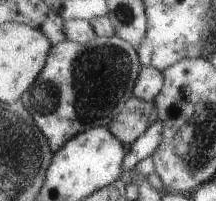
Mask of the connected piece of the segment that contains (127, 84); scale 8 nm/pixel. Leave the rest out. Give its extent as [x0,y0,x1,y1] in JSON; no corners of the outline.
[21,35,142,153]

